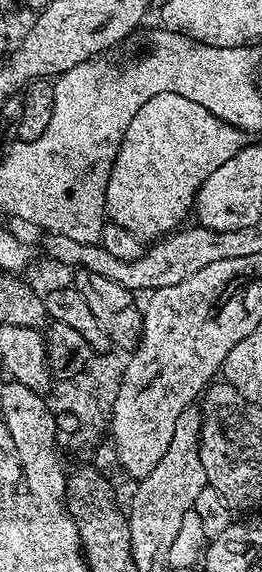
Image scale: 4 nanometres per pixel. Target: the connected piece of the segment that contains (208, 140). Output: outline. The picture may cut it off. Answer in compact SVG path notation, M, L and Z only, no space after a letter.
M169 93L146 99L138 115L130 119L130 127L126 127L126 135L112 164L104 200L107 220L144 239L173 232L187 213L189 216L196 190L210 171L218 171L218 167L238 155L245 144L243 131L210 115L210 111L198 107L194 99Z

